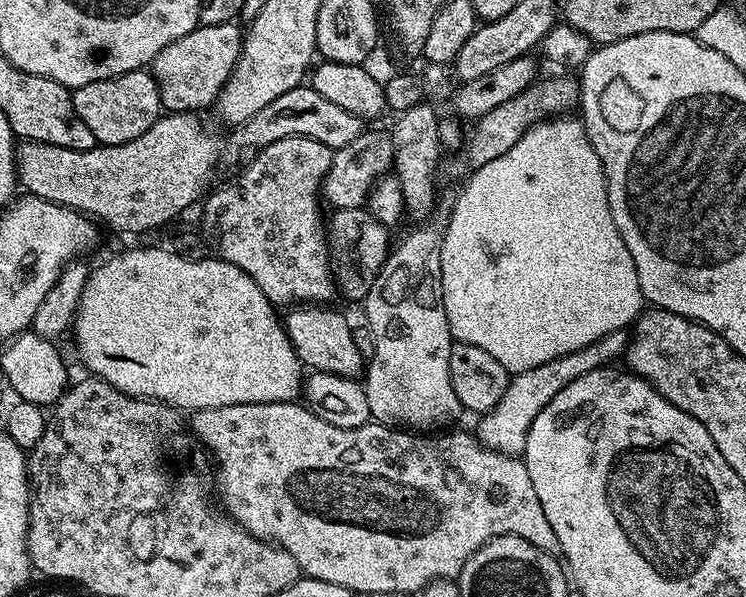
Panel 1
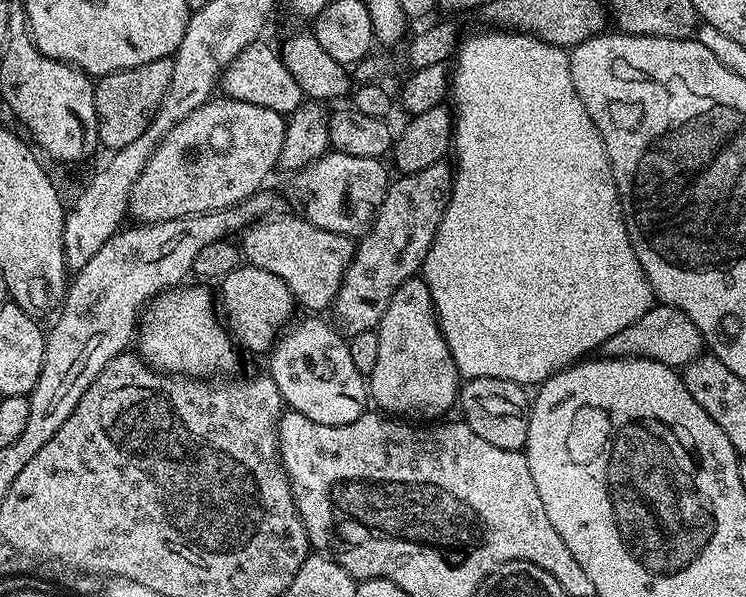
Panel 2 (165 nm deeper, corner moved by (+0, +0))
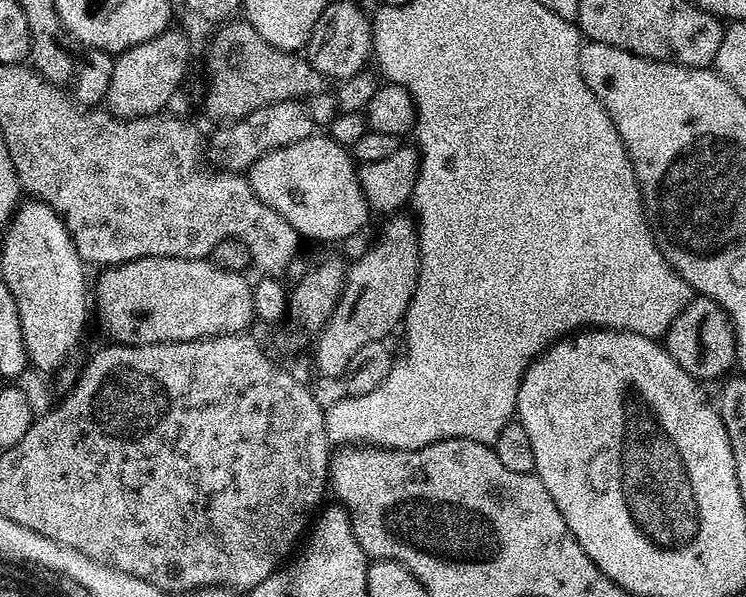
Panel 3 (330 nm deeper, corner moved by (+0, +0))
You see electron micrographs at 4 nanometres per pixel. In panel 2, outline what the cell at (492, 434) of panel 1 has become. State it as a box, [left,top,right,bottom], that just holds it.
[602,303,706,370]

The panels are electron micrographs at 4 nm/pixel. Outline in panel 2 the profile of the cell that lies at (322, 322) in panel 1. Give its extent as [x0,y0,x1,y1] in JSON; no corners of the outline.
[218,263,298,353]

